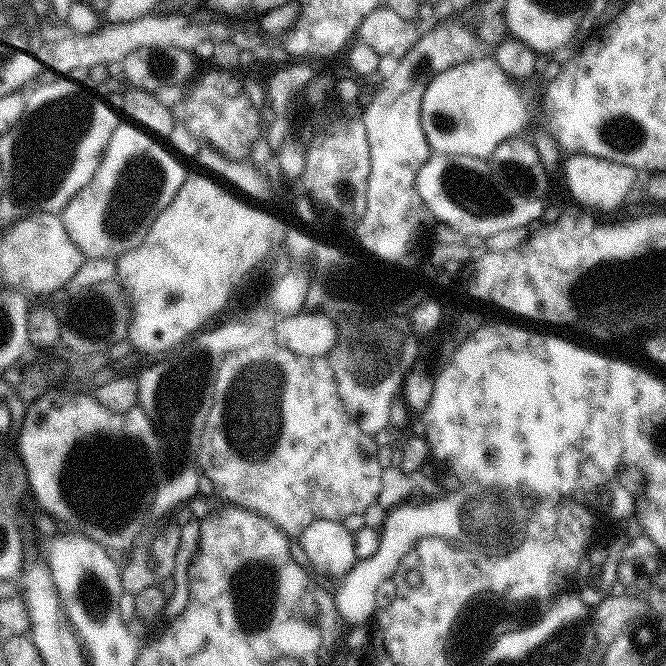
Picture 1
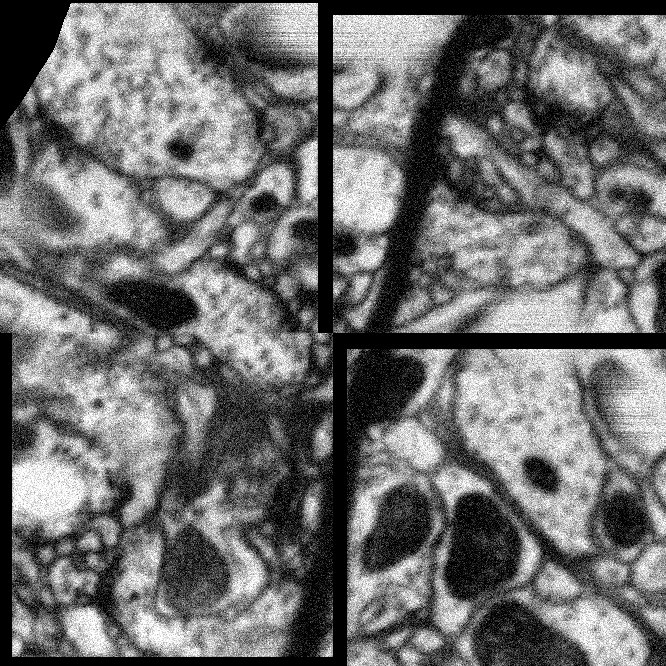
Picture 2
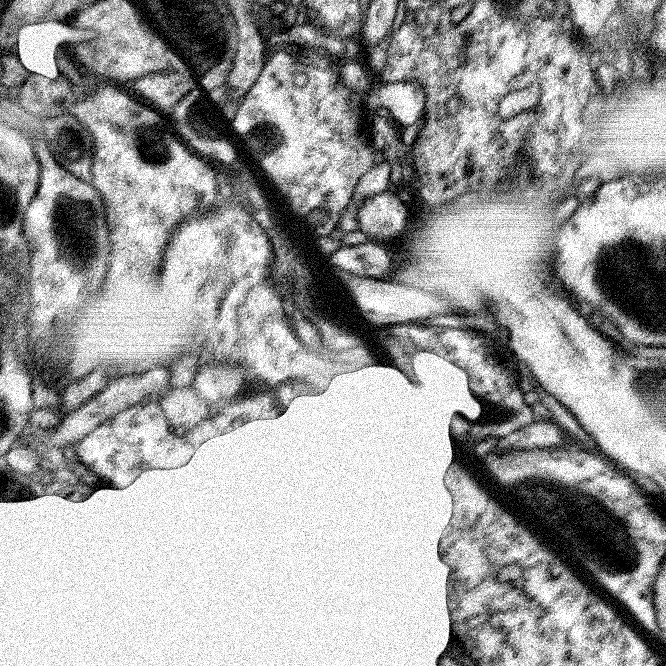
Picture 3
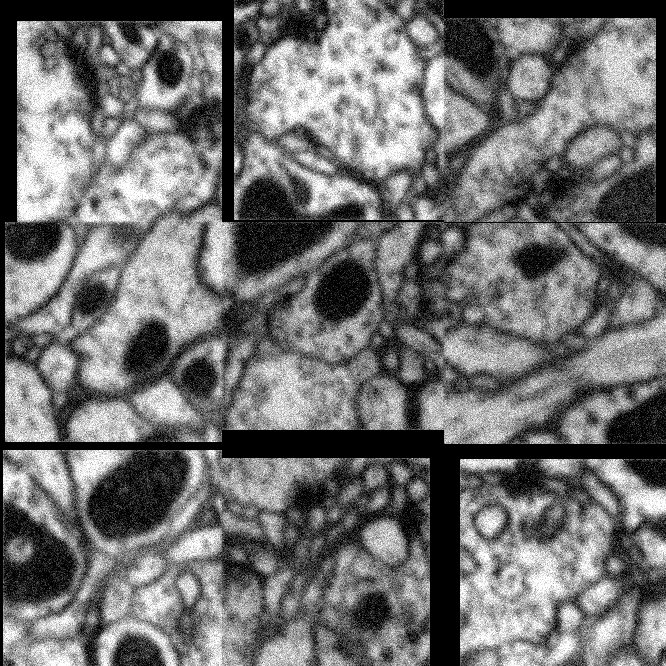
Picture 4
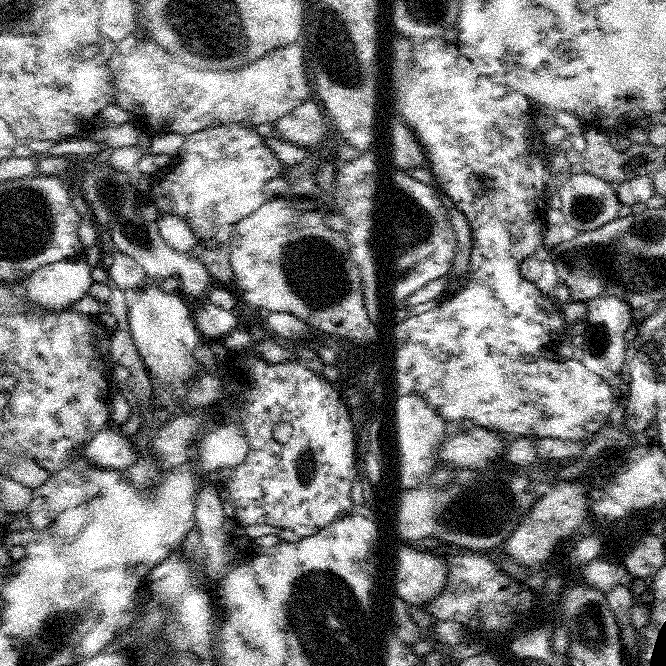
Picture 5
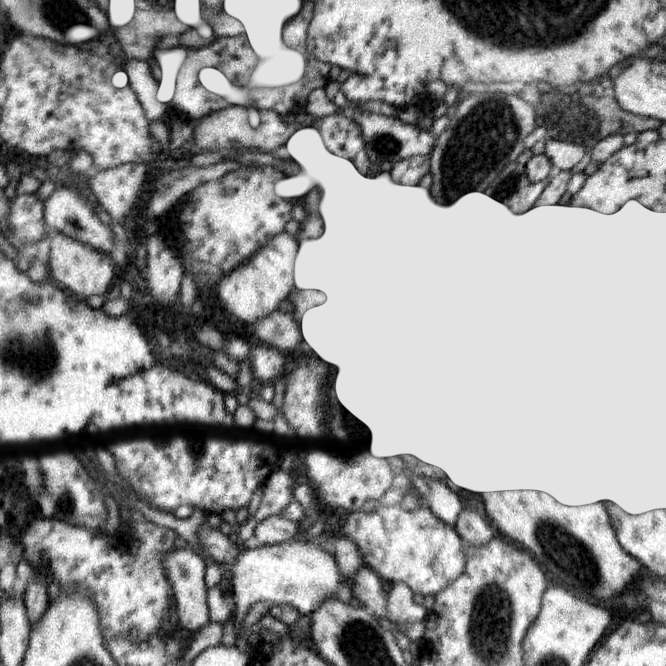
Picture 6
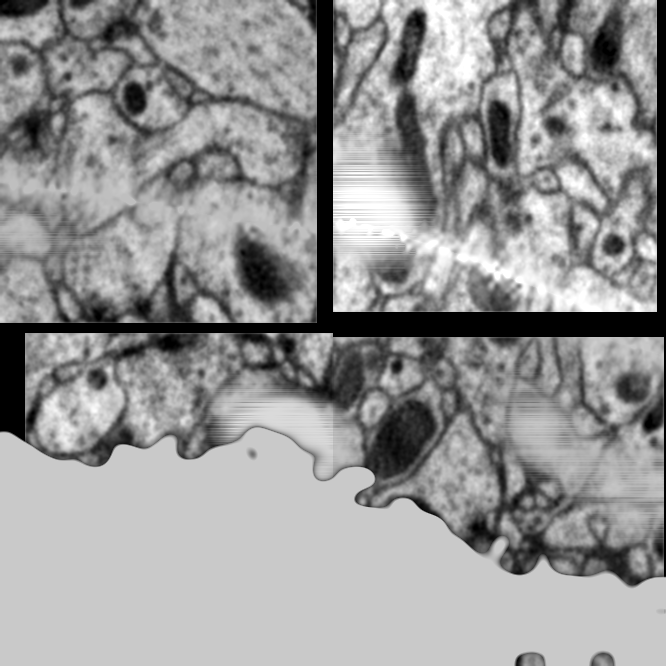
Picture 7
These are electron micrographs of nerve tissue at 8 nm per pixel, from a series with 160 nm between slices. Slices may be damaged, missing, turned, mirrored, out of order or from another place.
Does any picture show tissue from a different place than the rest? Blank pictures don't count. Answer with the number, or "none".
7

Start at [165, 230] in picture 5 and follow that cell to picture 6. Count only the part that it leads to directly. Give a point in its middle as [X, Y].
[367, 589]

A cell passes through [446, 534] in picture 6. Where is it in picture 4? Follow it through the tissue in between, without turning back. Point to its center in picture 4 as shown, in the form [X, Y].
[291, 415]

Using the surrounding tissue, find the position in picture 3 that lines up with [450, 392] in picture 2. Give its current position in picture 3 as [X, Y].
[226, 251]

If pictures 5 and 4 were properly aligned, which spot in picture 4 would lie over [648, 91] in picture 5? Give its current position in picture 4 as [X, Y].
[58, 38]

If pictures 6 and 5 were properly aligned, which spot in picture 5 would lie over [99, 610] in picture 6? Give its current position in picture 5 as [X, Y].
[67, 450]

